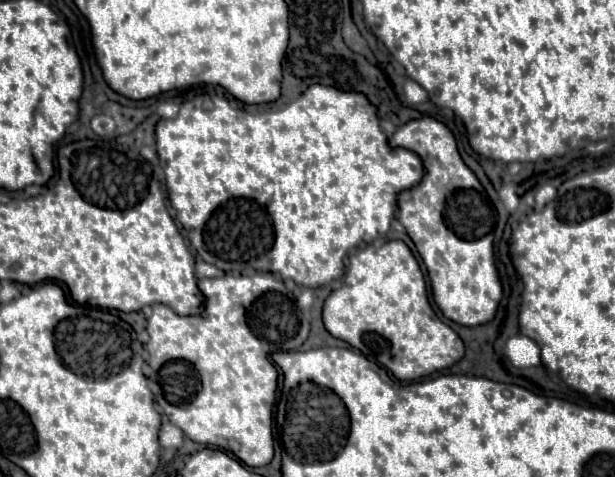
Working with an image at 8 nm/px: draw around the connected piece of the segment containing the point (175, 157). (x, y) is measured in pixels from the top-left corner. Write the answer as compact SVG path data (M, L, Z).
M319 84L309 86L295 102L291 102L283 110L261 112L255 116L245 114L243 110L231 108L229 102L223 98L215 100L213 106L207 106L207 108L197 106L195 102L185 102L185 104L181 104L179 114L175 118L159 120L155 132L157 132L157 154L159 154L159 164L165 172L169 202L175 208L177 220L185 228L197 256L201 260L205 260L207 264L217 266L225 274L247 274L253 270L279 272L281 278L291 278L291 280L295 280L295 284L303 284L309 288L317 288L333 278L341 278L345 254L351 248L355 248L357 244L365 242L365 236L367 236L367 244L377 238L383 238L387 234L391 218L395 214L397 194L405 188L415 186L423 176L423 164L415 152L405 150L405 148L393 150L387 144L387 138L379 128L379 118L375 114L375 108L367 102L367 98L363 94L341 92L337 88L319 86Z

